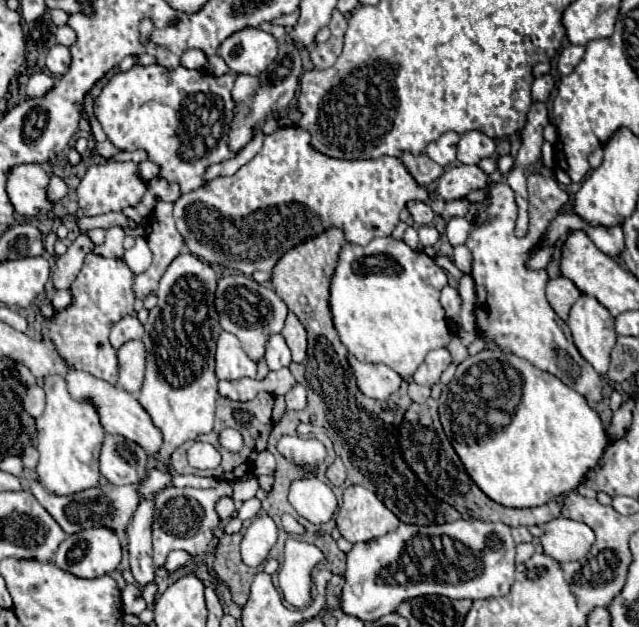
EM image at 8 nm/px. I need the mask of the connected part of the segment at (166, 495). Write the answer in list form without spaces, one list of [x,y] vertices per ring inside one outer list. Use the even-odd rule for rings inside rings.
[[[221,482],[213,490],[197,490],[197,488],[175,488],[169,486],[155,494],[155,522],[153,522],[153,562],[157,568],[163,568],[165,558],[171,550],[185,550],[191,556],[203,554],[215,532],[219,528],[219,516],[215,512],[215,502],[223,494],[231,494],[231,484]]]

